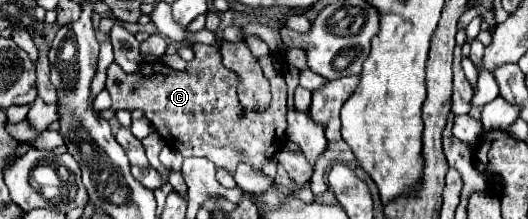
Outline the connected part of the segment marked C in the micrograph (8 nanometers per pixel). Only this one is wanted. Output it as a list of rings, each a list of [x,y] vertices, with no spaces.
[[[194,44],[192,46],[196,58],[188,62],[186,72],[178,72],[162,62],[142,62],[136,72],[124,72],[116,62],[110,64],[106,70],[106,90],[112,98],[112,110],[142,110],[144,118],[152,124],[152,128],[164,138],[172,150],[178,150],[184,158],[188,156],[204,156],[214,162],[216,168],[224,168],[234,176],[234,168],[240,162],[240,152],[246,154],[246,164],[254,170],[262,168],[262,162],[272,158],[280,144],[284,146],[284,132],[286,132],[286,82],[278,76],[270,64],[270,58],[260,58],[260,66],[272,86],[272,104],[266,112],[250,112],[244,110],[238,100],[238,78],[230,78],[228,70],[222,64],[222,56],[214,46]]]

